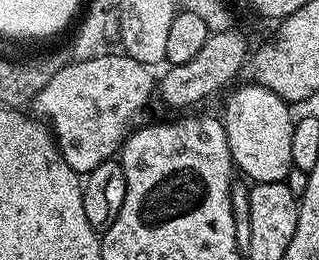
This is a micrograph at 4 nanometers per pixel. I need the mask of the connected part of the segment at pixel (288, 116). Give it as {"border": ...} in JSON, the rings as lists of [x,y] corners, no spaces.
{"border":[[[248,85],[236,87],[238,90],[226,100],[225,114],[223,113],[227,144],[234,167],[240,173],[242,170],[250,183],[283,182],[293,169],[291,132],[295,114],[289,111],[292,110],[290,103],[285,102],[266,86]]]}

